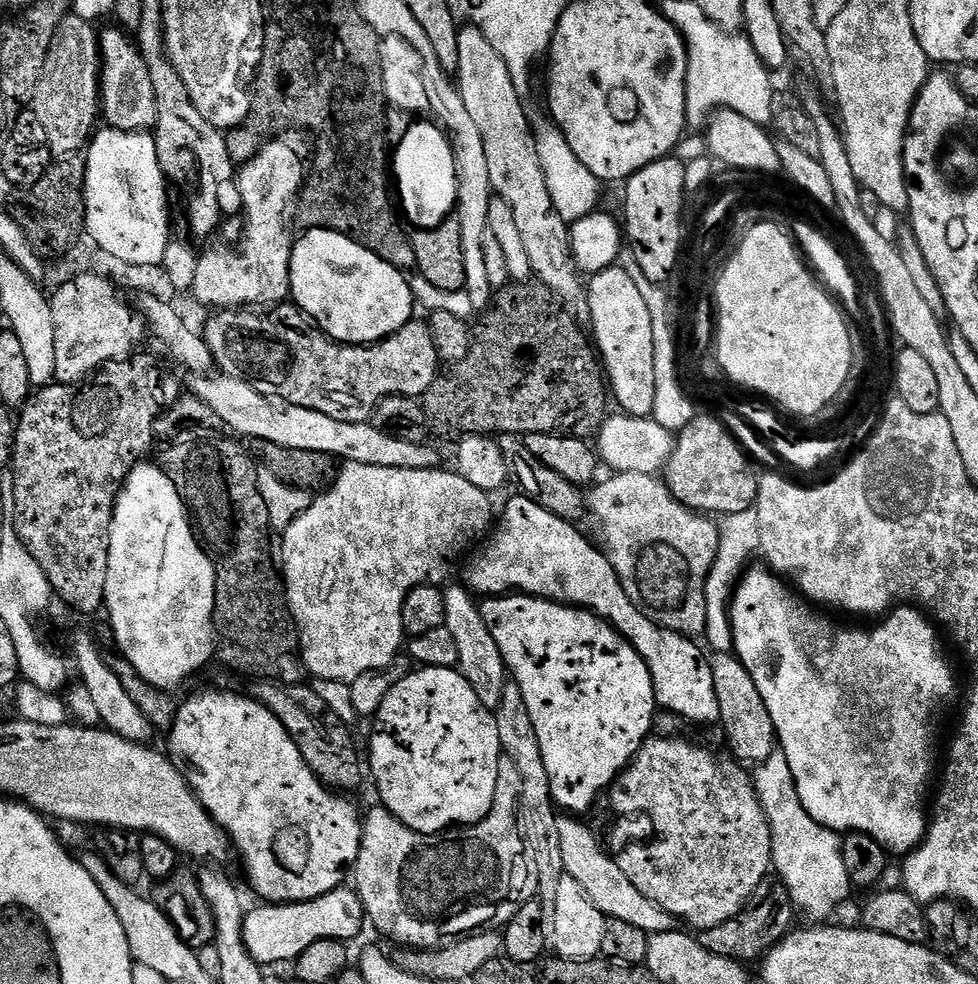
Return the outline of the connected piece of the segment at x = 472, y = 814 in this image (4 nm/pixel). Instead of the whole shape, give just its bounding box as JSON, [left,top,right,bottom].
[366,667,502,836]

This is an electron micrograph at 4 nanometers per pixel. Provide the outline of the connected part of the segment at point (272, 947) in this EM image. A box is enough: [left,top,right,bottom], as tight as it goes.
[243,886,366,966]

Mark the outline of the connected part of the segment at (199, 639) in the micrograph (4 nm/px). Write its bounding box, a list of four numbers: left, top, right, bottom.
[104,462,216,690]

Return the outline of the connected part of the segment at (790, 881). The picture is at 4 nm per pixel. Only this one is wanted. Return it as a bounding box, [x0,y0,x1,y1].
[754,751,850,922]

